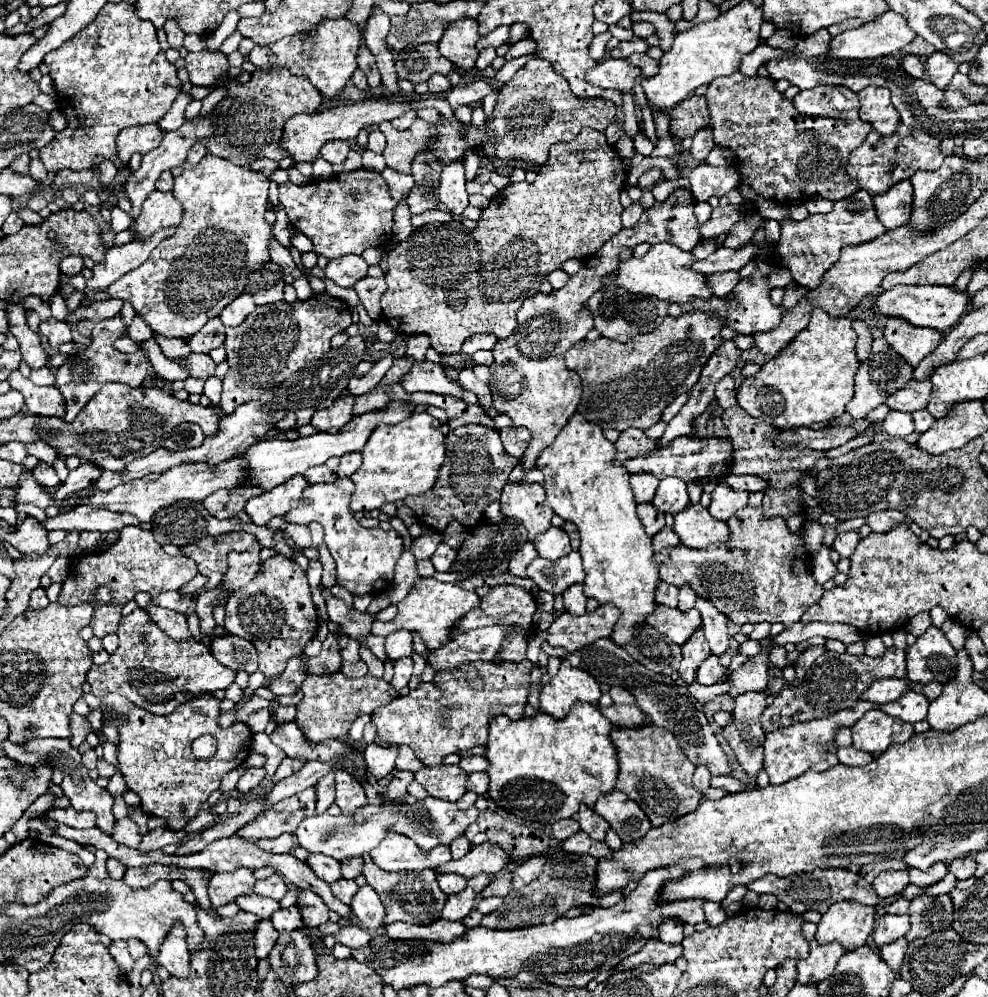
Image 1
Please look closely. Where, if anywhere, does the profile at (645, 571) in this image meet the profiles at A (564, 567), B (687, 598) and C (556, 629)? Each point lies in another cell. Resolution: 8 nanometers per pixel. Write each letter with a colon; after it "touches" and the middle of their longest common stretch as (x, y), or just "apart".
A: touches (582, 566)
B: apart
C: touches (619, 615)

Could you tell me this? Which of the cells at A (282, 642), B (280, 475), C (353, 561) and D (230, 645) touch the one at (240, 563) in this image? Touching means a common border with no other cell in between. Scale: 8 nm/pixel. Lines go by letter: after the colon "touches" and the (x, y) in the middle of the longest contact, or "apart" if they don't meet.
A: touches (248, 582)
B: apart
C: apart
D: apart

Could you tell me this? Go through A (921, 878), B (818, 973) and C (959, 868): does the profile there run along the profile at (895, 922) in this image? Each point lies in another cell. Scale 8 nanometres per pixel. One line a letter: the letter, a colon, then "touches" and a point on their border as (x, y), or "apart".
A: apart
B: apart
C: apart

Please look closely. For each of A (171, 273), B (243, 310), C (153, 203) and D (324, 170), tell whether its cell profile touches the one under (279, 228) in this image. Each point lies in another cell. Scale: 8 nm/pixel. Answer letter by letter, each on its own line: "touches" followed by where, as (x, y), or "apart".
A: touches (273, 233)
B: apart
C: apart
D: apart

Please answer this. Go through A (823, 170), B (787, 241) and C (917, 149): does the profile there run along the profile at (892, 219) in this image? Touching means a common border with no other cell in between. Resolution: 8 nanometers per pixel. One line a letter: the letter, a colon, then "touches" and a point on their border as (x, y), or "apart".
A: apart
B: touches (877, 215)
C: touches (891, 187)

